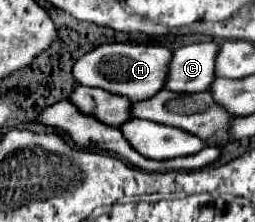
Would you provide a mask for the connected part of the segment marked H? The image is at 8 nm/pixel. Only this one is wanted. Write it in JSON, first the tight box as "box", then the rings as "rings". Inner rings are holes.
{"box":[73,44,171,100],"rings":[[[101,44],[73,64],[73,78],[83,86],[97,86],[111,94],[125,96],[129,100],[145,100],[147,96],[163,88],[163,76],[167,72],[167,60],[171,50],[165,46],[145,44]]]}

